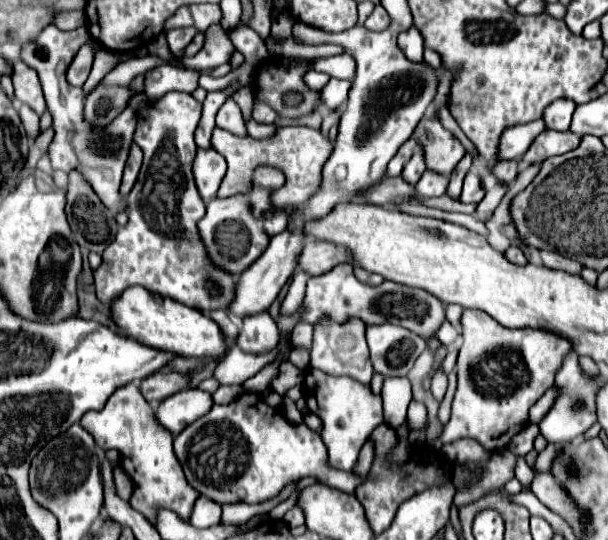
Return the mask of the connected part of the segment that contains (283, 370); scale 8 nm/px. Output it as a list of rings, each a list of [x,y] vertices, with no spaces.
[[[285,361],[281,367],[279,367],[279,377],[271,383],[271,389],[277,391],[279,395],[285,395],[291,387],[299,385],[303,381],[303,371],[297,369],[293,363]]]

